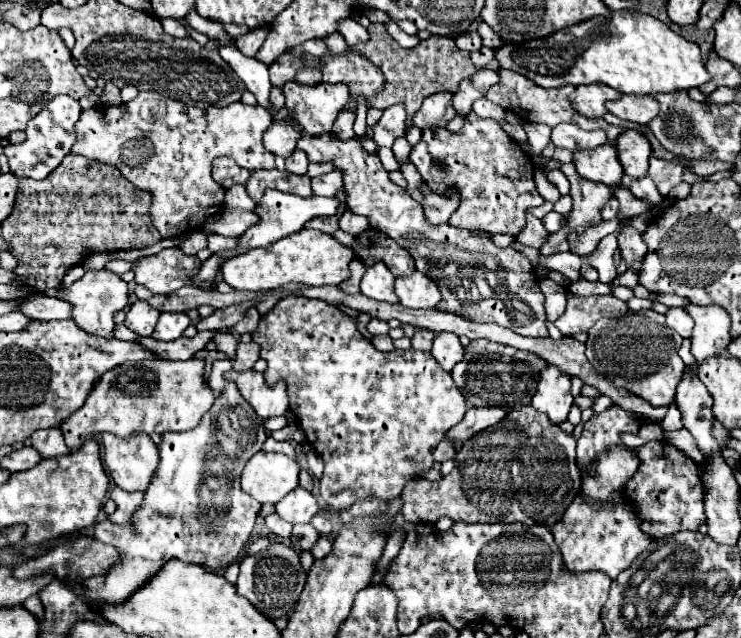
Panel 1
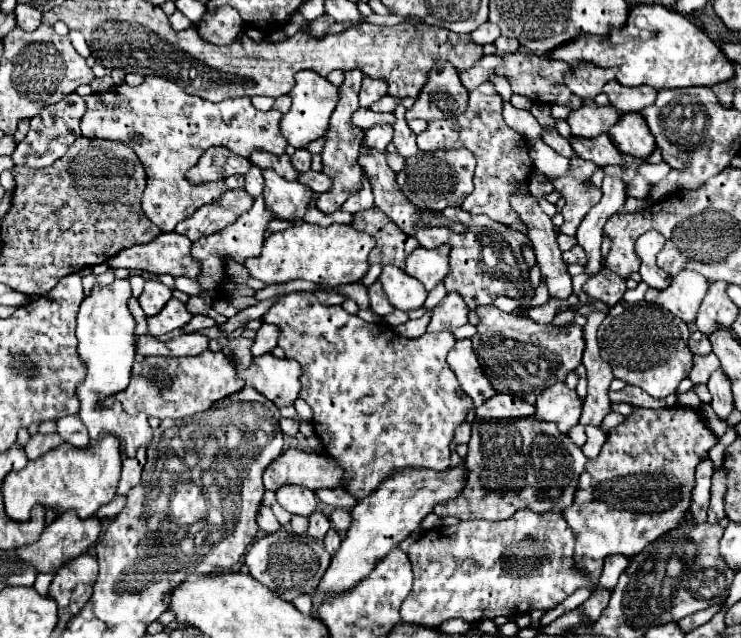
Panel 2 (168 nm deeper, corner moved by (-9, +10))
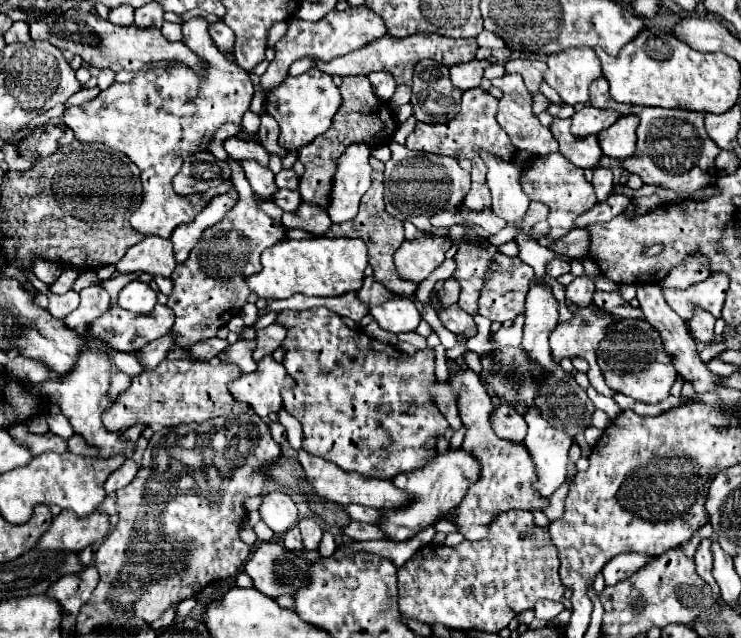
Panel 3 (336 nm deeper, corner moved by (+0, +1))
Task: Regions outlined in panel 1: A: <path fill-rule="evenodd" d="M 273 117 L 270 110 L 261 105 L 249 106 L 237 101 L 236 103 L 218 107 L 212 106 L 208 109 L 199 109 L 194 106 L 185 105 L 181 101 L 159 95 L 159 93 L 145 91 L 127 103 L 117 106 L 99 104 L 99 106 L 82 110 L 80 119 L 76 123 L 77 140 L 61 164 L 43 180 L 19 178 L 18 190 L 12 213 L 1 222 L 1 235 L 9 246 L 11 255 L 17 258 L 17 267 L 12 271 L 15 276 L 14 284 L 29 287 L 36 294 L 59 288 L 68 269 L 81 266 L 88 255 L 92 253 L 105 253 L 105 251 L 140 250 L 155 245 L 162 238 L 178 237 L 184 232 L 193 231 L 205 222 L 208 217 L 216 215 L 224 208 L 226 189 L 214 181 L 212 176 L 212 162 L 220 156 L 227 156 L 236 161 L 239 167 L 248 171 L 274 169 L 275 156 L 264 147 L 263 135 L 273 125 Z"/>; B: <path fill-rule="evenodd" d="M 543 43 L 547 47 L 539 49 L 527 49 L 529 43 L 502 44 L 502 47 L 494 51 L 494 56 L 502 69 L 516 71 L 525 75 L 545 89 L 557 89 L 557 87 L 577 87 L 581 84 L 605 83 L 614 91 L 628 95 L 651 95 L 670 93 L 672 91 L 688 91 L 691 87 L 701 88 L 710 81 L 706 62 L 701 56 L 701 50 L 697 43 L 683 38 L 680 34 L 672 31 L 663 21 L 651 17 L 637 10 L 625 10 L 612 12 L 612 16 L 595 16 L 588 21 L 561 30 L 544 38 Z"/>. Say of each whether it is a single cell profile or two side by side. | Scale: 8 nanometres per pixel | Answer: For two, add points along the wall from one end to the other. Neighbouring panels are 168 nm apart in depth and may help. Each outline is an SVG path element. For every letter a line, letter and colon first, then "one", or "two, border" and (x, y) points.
A: two, border (71, 152), (113, 164), (135, 187), (143, 189), (150, 196), (148, 215), (161, 238)
B: one

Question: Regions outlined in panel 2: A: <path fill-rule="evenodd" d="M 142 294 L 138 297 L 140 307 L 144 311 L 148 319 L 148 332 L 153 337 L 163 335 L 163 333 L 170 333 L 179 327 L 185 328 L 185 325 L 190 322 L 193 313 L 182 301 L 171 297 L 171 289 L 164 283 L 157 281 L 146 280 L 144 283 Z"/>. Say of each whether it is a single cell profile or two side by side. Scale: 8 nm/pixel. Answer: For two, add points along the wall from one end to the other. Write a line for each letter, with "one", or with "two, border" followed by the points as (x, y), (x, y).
A: two, border (171, 297), (158, 312), (147, 317)

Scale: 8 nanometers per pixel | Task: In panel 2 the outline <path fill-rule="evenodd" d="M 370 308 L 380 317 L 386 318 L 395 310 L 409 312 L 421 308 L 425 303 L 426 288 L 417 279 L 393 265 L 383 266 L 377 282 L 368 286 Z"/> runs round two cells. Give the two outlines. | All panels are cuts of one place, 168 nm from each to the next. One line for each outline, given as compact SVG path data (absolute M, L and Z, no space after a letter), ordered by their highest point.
M393 265L383 266L377 282L381 284L387 300L395 310L409 312L421 308L425 303L426 288L417 279L409 277L407 273Z
M374 282L367 289L370 294L370 308L376 315L386 318L395 311L395 307L390 304L390 300L387 300L387 295L383 293L379 282Z

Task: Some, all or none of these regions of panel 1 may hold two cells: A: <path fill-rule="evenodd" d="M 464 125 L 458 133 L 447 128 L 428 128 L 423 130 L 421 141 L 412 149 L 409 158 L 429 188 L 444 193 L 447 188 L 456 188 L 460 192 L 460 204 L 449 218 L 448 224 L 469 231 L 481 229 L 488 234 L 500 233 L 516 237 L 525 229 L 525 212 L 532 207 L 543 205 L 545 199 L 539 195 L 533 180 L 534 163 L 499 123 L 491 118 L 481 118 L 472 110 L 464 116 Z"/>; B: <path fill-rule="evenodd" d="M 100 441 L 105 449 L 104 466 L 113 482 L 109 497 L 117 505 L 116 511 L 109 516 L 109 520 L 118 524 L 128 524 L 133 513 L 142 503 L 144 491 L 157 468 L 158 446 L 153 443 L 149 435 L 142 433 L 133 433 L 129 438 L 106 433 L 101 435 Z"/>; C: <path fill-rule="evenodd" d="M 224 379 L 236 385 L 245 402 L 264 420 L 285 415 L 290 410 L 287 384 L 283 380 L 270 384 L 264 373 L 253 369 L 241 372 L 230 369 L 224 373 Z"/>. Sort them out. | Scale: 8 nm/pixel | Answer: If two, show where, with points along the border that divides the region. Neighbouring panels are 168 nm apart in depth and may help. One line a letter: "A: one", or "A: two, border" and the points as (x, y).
A: one
B: two, border (113, 485), (125, 490), (141, 490), (143, 492)
C: one

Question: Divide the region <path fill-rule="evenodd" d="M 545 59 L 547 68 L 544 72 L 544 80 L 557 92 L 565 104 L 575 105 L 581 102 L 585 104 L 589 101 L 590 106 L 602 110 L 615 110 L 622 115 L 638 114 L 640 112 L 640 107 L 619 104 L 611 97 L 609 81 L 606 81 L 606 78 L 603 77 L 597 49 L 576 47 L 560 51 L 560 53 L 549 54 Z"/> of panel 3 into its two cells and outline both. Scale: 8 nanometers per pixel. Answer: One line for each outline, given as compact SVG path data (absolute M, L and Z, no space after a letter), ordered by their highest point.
M576 47L545 57L545 82L557 92L565 104L588 102L592 82L603 77L597 49Z
M597 78L597 81L592 82L592 86L589 89L589 100L593 106L602 110L615 110L622 115L626 114L638 114L640 112L640 107L634 107L626 104L619 104L619 102L614 101L611 97L609 81L606 78Z

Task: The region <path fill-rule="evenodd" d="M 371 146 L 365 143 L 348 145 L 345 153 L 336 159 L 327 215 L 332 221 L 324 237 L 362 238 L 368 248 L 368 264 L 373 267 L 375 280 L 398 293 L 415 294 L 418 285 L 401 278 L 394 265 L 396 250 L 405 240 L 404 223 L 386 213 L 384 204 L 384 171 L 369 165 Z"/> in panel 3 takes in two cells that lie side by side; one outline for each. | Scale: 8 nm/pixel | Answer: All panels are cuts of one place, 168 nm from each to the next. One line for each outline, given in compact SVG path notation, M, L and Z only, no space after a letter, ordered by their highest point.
M353 143L336 159L327 210L332 223L347 222L356 218L362 196L371 186L370 152L370 145Z
M372 169L371 186L365 192L360 201L360 210L352 220L342 223L332 223L324 237L329 238L362 238L368 248L368 264L373 267L375 280L387 287L387 289L398 293L398 295L415 294L418 285L412 281L401 278L394 265L396 250L405 240L404 223L397 218L392 218L386 213L384 204L384 171Z

